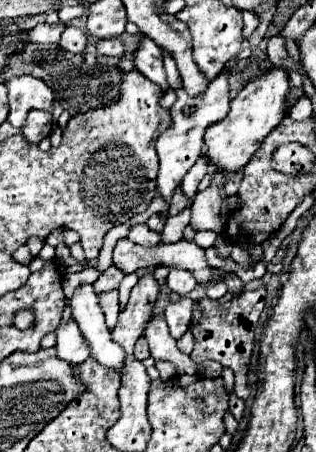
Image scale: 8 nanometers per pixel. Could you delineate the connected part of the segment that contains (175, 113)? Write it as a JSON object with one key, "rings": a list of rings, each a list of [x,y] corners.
{"rings":[[[163,50],[163,65],[167,74],[169,86],[176,92],[176,103],[170,109],[170,117],[172,123],[166,131],[160,133],[158,141],[156,141],[156,151],[160,157],[160,171],[158,171],[158,191],[160,195],[168,201],[172,197],[172,191],[180,185],[182,177],[188,173],[188,169],[196,163],[202,143],[204,143],[204,131],[208,125],[220,121],[226,117],[228,109],[230,109],[230,71],[224,69],[222,73],[216,75],[216,79],[208,85],[206,93],[202,93],[200,97],[188,97],[183,90],[180,74],[178,72],[175,60],[173,57]]]}

